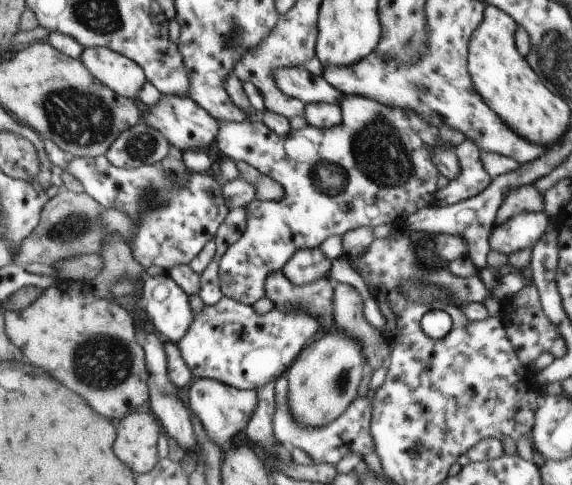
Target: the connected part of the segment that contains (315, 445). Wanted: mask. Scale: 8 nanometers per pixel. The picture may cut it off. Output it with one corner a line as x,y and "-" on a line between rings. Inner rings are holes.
283,375
278,377
274,382
275,392
275,413
273,415
273,433
277,439
287,446
298,446
305,450
305,453
313,459
313,463
331,463
335,465
349,455
349,451
356,451
363,457
363,465
371,465
369,469
379,469
379,459
375,455
375,444
371,435
370,425
372,420
372,401
366,397
358,396
349,407
345,409
345,413
341,417
337,417
333,423
319,427
319,429
311,429
311,427
303,427
299,423
295,423
289,405
287,405
287,378

